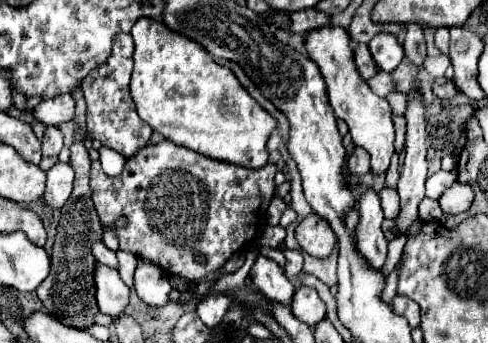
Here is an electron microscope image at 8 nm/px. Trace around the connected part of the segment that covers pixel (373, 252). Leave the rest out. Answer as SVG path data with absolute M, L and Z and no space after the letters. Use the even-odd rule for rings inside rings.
M367 187L359 195L359 213L361 223L355 231L357 249L373 267L379 269L387 261L387 239L381 231L383 211L379 205L379 195L373 187Z

